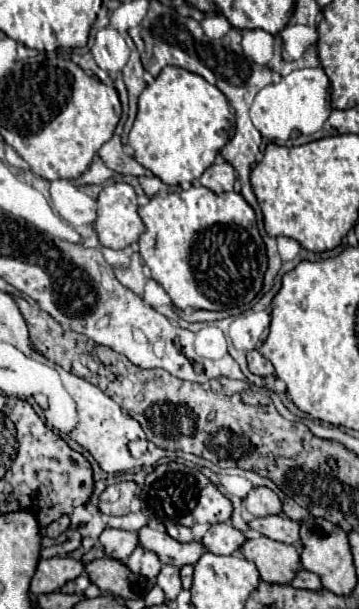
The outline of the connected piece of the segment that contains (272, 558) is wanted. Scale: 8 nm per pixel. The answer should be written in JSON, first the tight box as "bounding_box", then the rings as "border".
{"bounding_box":[240,537,300,583],"border":[[[268,537],[248,539],[240,547],[240,553],[248,561],[254,561],[262,581],[266,583],[290,583],[300,569],[300,555],[296,547],[288,543],[278,545],[278,541]]]}

